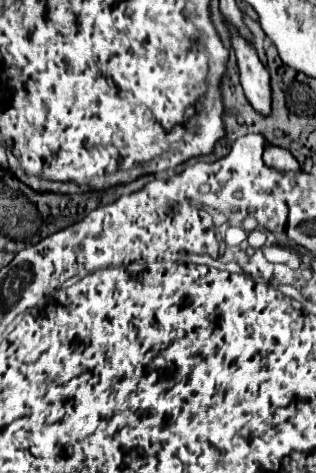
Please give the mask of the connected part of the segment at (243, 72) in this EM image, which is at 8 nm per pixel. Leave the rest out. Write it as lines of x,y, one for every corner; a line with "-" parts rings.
230,26
232,32
232,44
236,50
236,58
238,58
238,68
240,68
240,82
244,88
244,94
248,98
248,102
252,104
252,108
262,114
268,116
270,112
270,102
272,102
272,88
270,88
270,74
264,68
264,64
258,60
258,54
254,50
254,46
250,46
244,38
238,36
236,28

